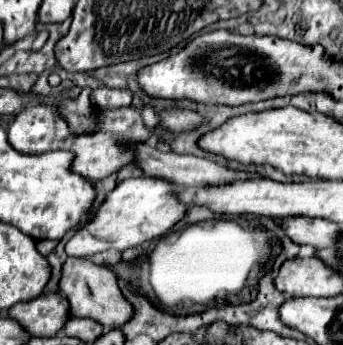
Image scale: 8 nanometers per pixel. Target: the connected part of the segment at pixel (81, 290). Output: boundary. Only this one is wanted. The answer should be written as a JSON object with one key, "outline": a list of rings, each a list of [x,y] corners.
{"outline":[[[68,258],[62,270],[60,290],[70,302],[72,316],[76,318],[90,318],[110,328],[122,328],[134,316],[134,306],[124,298],[122,290],[116,284],[116,274],[106,268],[98,266],[88,258]]]}

